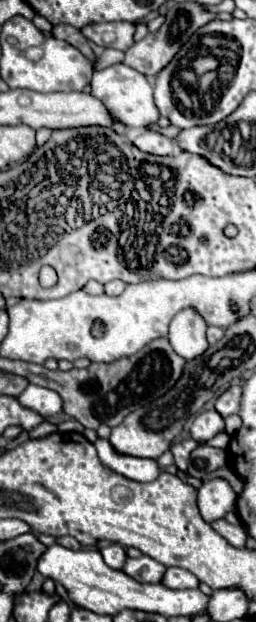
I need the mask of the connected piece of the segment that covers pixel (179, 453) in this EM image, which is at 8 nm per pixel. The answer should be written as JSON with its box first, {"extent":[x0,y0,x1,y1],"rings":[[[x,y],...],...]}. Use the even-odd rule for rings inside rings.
{"extent":[170,438,200,474],"rings":[[[188,438],[188,440],[184,440],[184,442],[178,442],[178,444],[174,444],[170,450],[172,450],[172,454],[174,454],[174,460],[176,460],[176,466],[182,472],[188,474],[188,456],[190,456],[190,452],[196,448],[196,446],[200,446],[196,440],[192,440],[192,438]]]}

